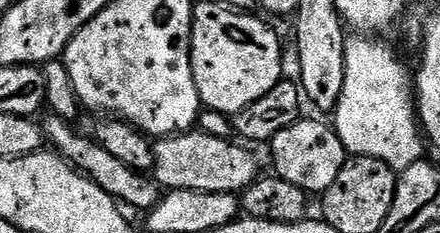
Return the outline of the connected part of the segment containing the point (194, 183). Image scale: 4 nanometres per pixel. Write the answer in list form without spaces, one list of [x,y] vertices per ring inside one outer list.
[[[191,131],[178,133],[174,137],[157,138],[153,146],[152,177],[166,191],[179,189],[180,191],[226,192],[238,195],[260,176],[257,159],[246,150],[249,148],[245,144],[234,139]]]

